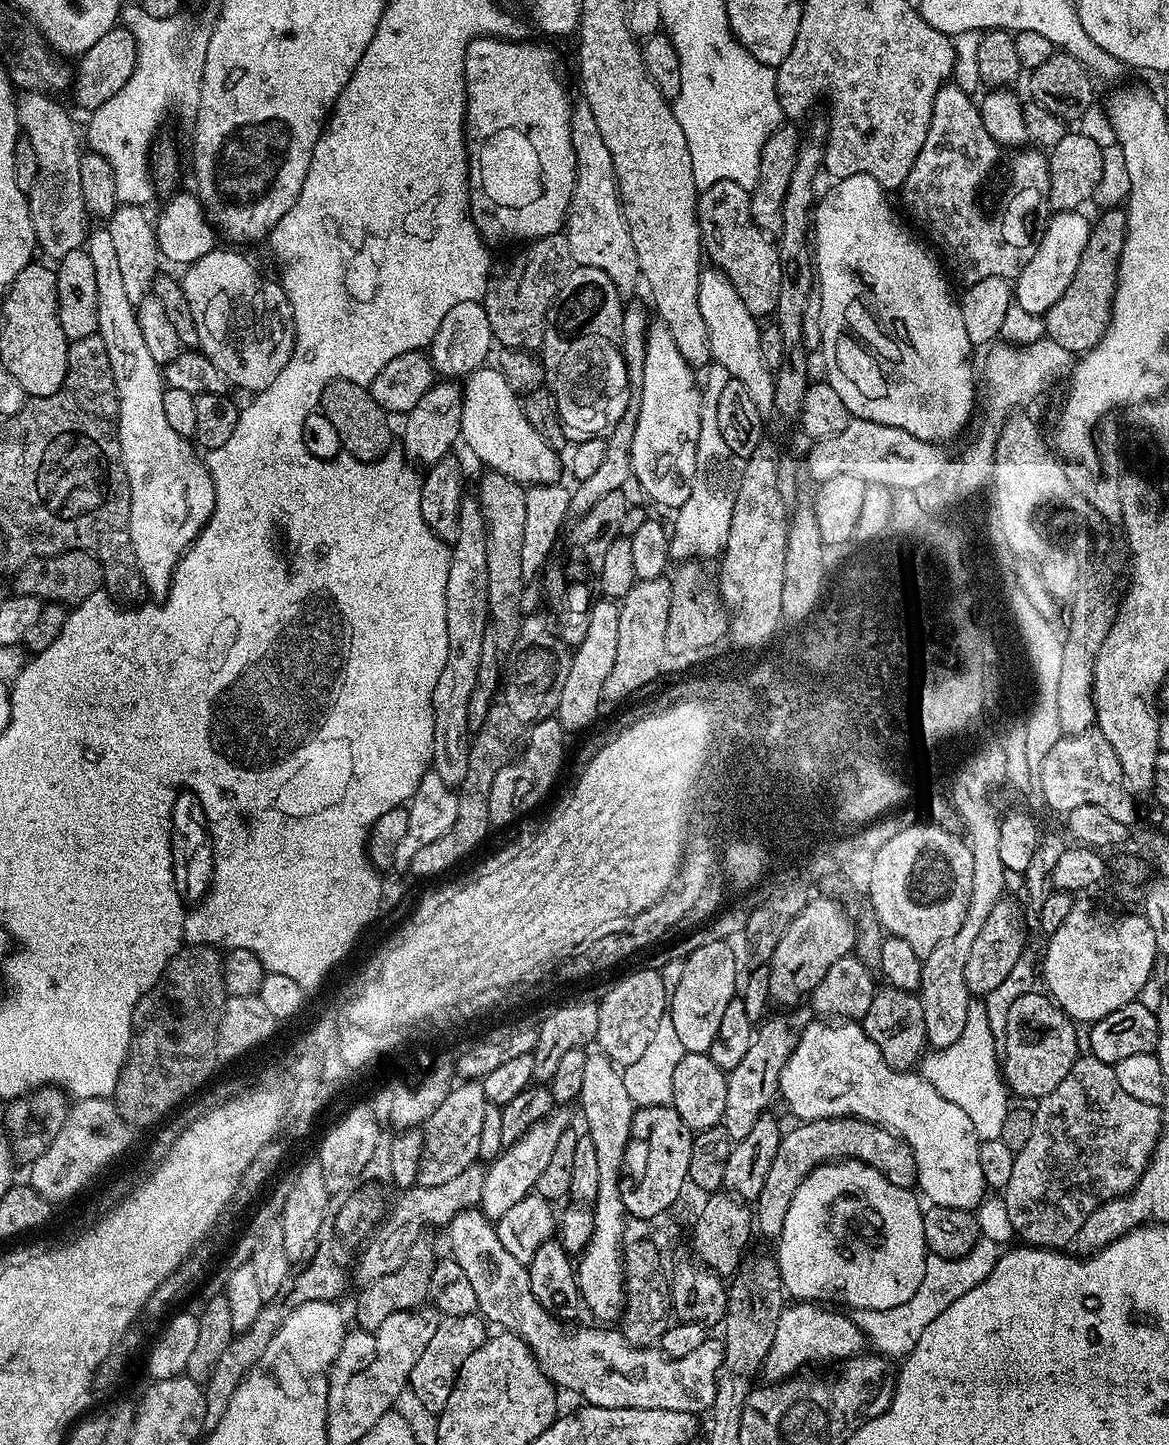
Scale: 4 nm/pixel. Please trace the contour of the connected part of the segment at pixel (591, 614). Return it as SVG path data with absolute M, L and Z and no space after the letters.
M600 598L587 613L588 625L584 627L582 642L575 645L572 652L570 670L566 674L566 683L562 686L562 698L558 698L555 719L560 721L565 733L580 732L583 728L591 729L600 704L604 700L602 685L610 670L614 670L614 657L618 655L618 614L620 605L617 601Z

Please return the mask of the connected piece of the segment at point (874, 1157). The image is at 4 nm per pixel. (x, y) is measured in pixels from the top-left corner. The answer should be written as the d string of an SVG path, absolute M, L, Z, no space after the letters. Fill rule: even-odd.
M843 1116L838 1120L805 1120L795 1125L783 1133L780 1137L778 1154L774 1154L774 1162L770 1165L770 1171L766 1173L766 1183L762 1186L762 1194L754 1201L754 1228L766 1239L775 1241L782 1234L782 1226L786 1222L786 1210L790 1210L790 1202L794 1194L798 1194L798 1186L809 1176L818 1166L833 1162L843 1162L845 1160L860 1160L866 1166L878 1170L894 1186L909 1190L917 1187L916 1163L914 1154L903 1138L896 1136L889 1128L883 1128L881 1124L871 1124L865 1120L860 1120L856 1116Z

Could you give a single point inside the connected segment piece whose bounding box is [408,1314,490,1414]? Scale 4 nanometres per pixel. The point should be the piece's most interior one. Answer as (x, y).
(434, 1375)

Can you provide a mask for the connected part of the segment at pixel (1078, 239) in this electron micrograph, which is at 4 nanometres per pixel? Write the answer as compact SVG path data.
M1077 210L1049 215L1042 238L1034 250L1034 258L1026 262L1026 266L1016 275L1014 281L1014 302L1022 306L1022 310L1030 310L1030 314L1043 317L1050 310L1050 306L1054 306L1054 302L1058 302L1058 298L1066 294L1066 286L1070 286L1074 270L1078 270L1082 250L1086 250L1088 235L1092 233L1092 224L1084 214Z

